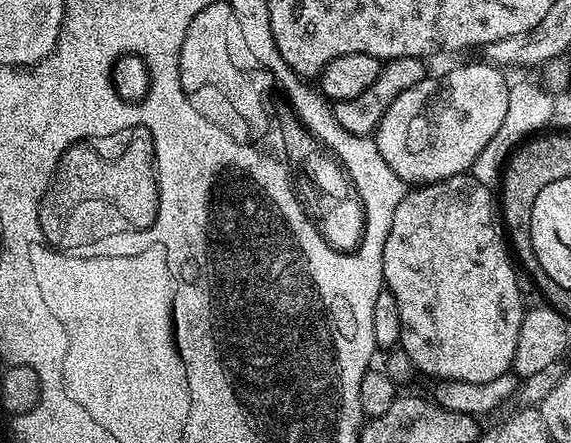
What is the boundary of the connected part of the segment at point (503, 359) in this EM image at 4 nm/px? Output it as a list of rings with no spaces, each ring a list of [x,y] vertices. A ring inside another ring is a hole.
[[[471,174],[414,187],[395,206],[395,218],[391,218],[391,230],[387,242],[383,242],[384,287],[399,302],[399,347],[420,375],[434,376],[437,382],[491,382],[491,378],[506,375],[513,366],[515,341],[527,308],[521,305],[518,269],[511,263],[502,229],[495,219],[495,196],[489,192],[490,185],[479,183]]]

